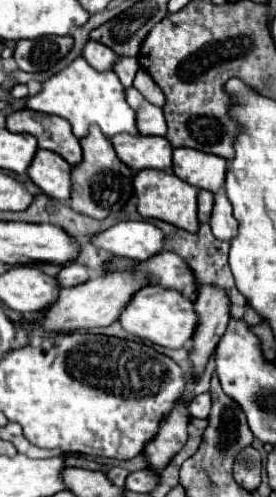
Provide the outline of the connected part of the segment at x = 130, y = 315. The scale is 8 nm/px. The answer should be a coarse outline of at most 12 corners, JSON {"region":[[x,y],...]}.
{"region":[[149,285],[119,321],[167,349],[191,341],[199,315],[181,291]]}

